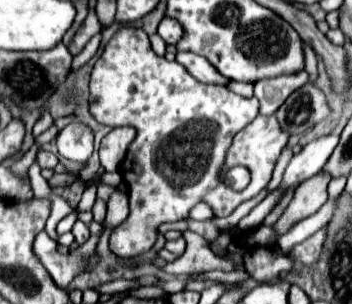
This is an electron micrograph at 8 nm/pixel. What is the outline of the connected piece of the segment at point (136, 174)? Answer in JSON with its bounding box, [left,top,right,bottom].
[90,25,258,257]

